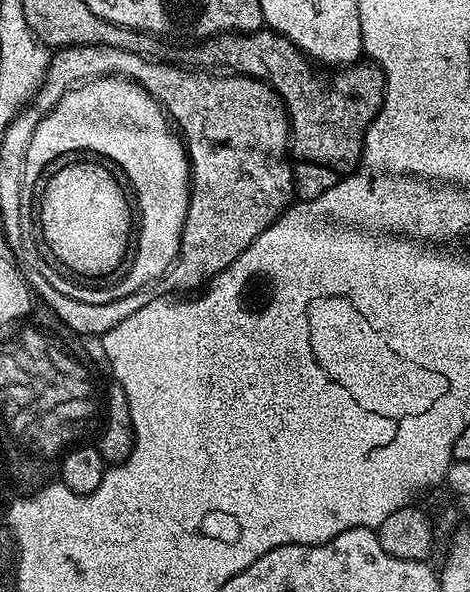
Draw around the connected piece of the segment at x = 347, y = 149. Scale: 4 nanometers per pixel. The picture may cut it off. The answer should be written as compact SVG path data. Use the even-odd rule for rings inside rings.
M260 28L250 34L217 34L198 43L199 46L192 52L191 58L203 68L224 66L224 71L233 74L242 74L245 78L259 78L267 83L279 94L279 99L287 110L287 120L291 124L289 150L303 162L312 162L315 166L328 166L336 170L336 175L346 176L359 167L359 159L363 157L363 137L369 124L377 116L383 106L383 93L387 91L387 81L383 79L383 70L370 60L360 60L353 66L344 66L331 78L326 86L315 75L316 67L303 51L291 43L284 34L279 34L270 28Z

